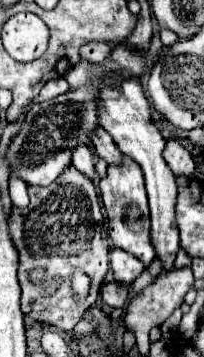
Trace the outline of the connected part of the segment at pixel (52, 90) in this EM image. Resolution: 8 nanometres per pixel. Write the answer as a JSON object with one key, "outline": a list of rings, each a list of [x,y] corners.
{"outline":[[[66,78],[50,80],[50,82],[42,88],[42,92],[40,92],[40,96],[38,96],[38,100],[36,100],[36,102],[40,102],[40,100],[48,100],[48,98],[58,96],[58,94],[64,94],[64,92],[68,92],[68,88],[70,88],[70,84],[68,84],[68,80],[66,80]]]}

